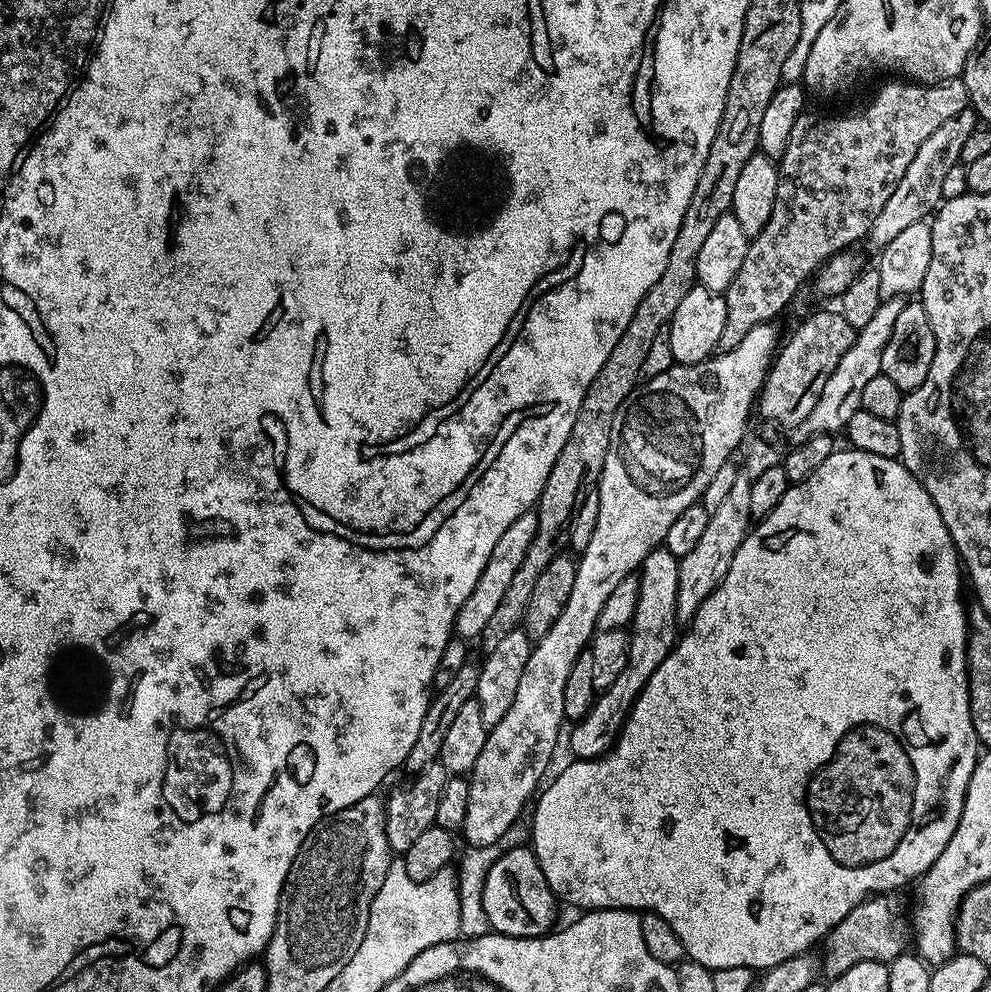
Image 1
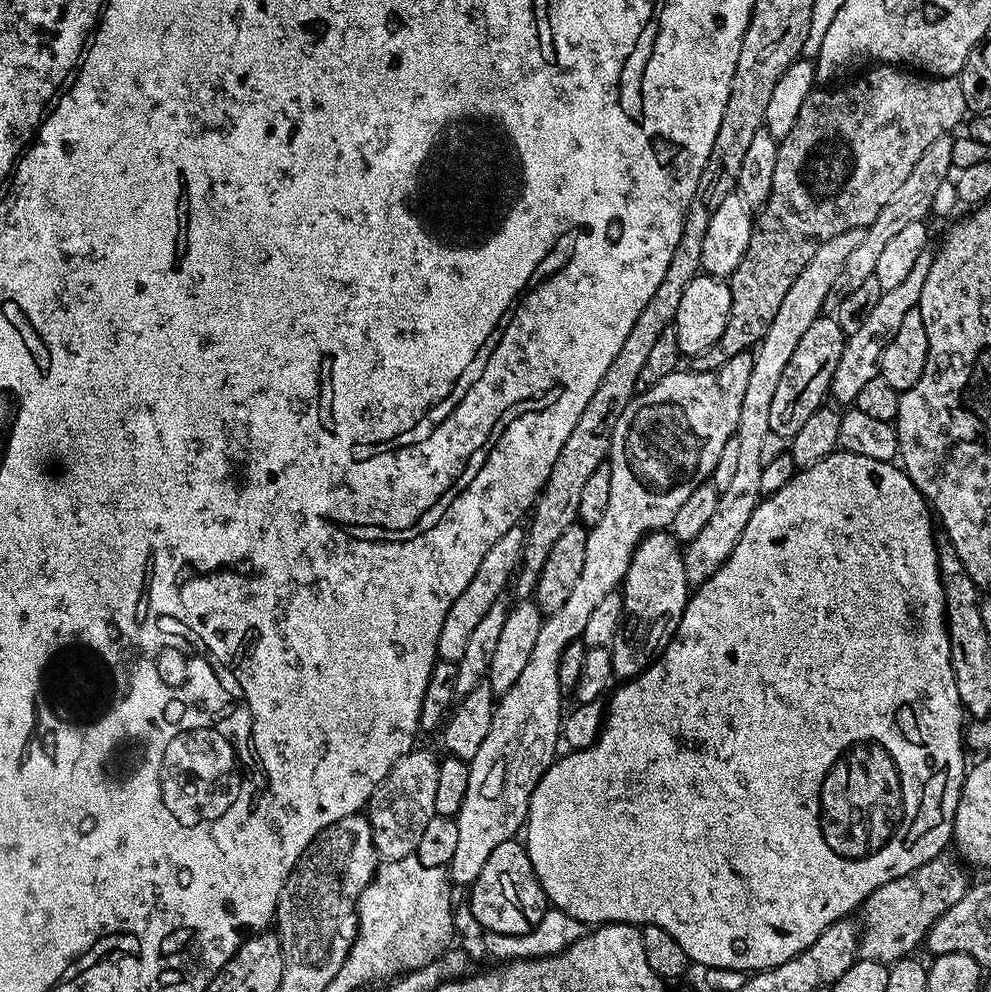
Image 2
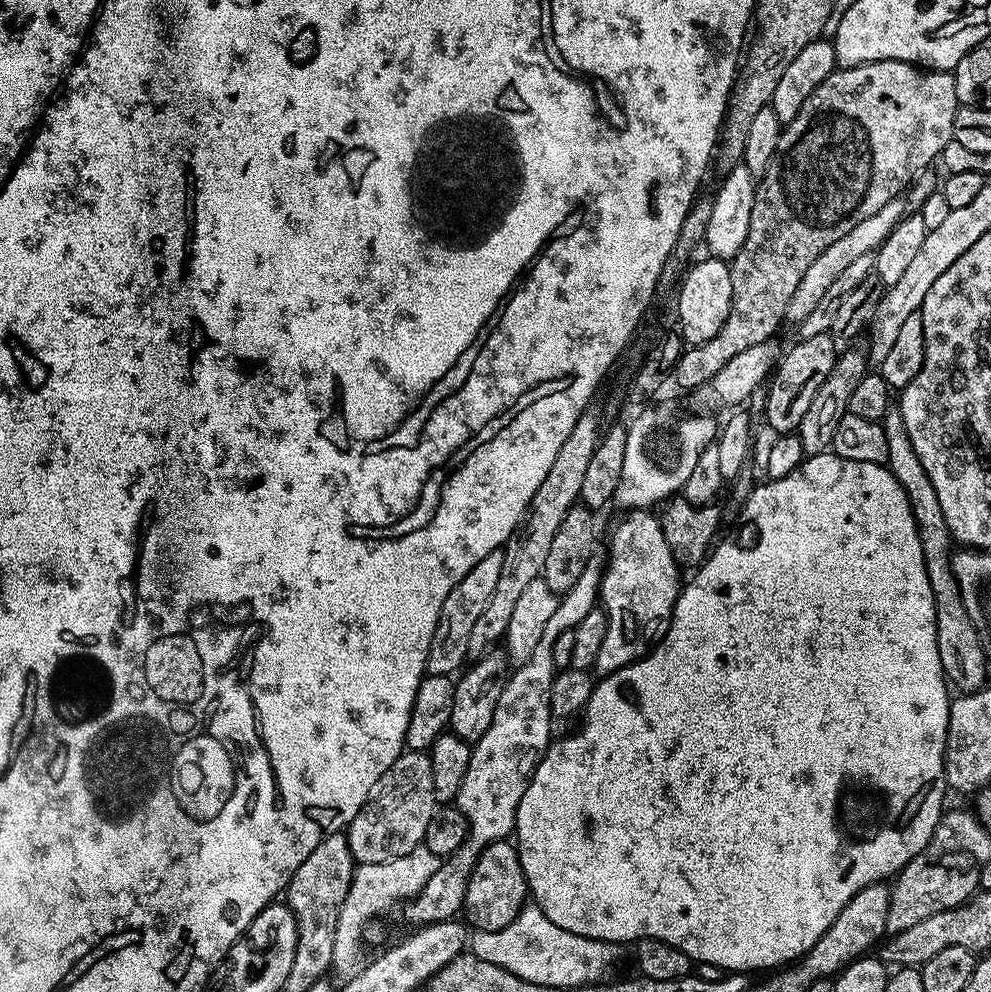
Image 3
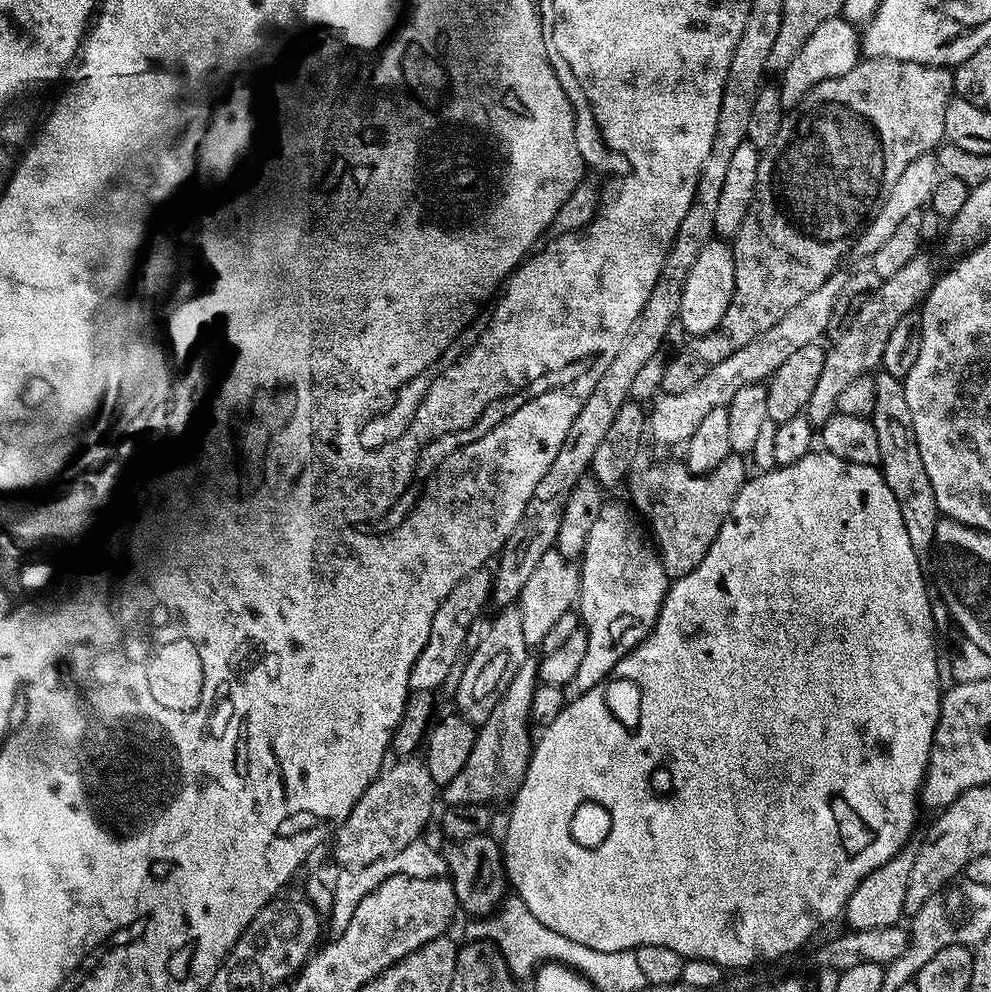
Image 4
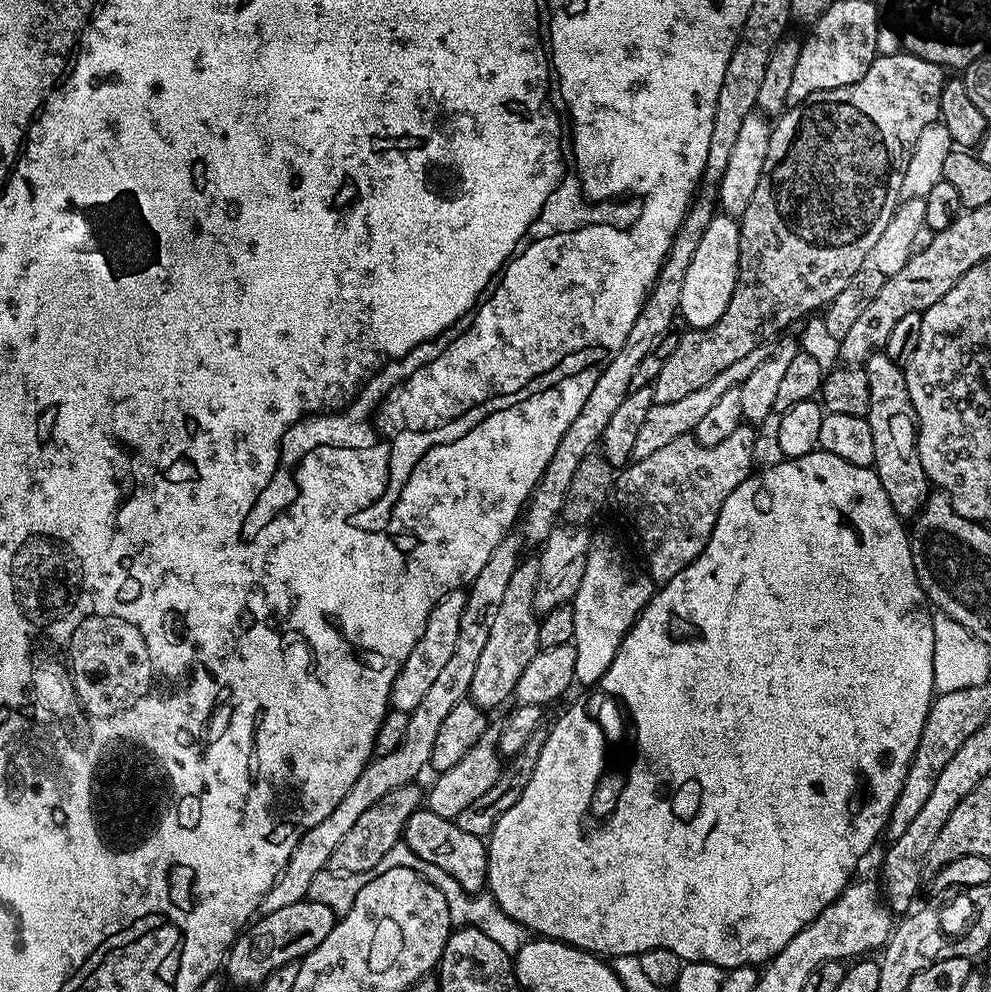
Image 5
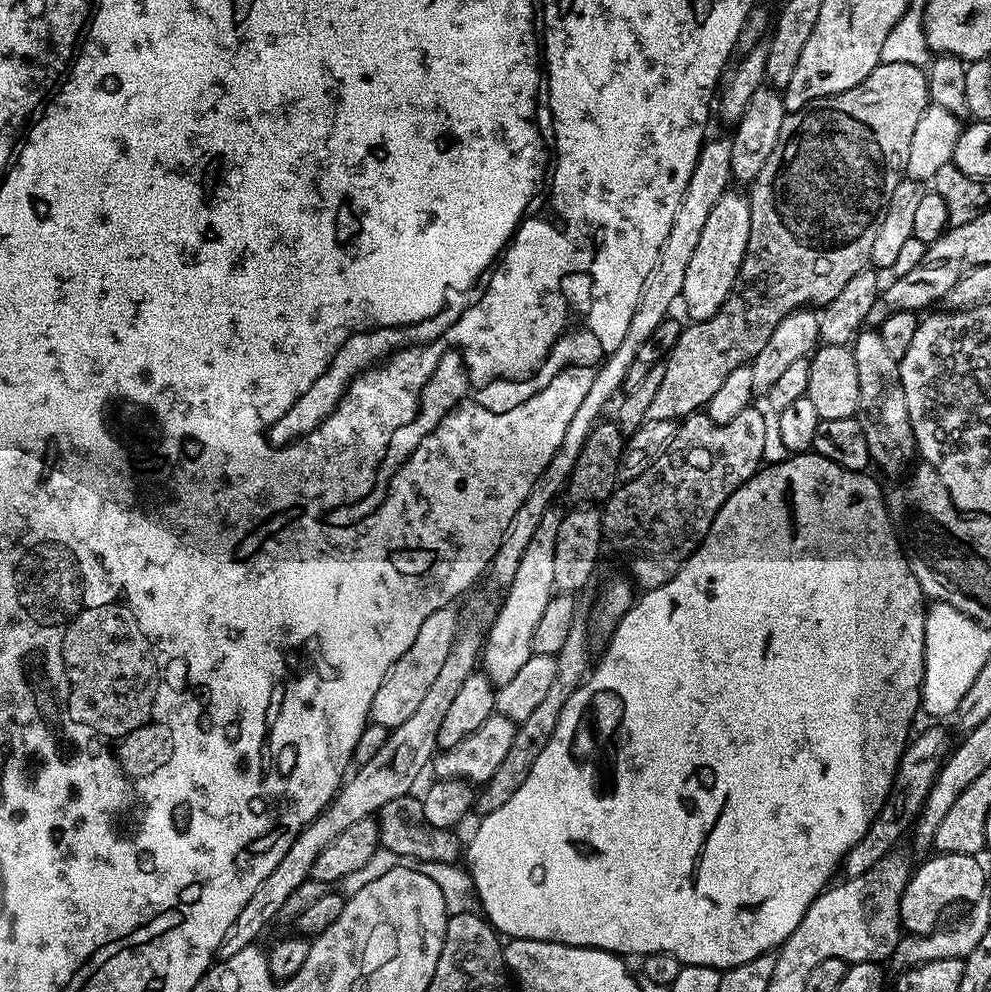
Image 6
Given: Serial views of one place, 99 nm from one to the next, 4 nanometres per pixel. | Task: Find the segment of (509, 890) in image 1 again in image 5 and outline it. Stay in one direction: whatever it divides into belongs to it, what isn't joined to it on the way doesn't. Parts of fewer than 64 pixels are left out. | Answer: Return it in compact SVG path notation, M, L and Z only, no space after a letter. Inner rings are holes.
M427 806L417 808L404 823L402 843L410 846L410 850L414 850L418 858L430 862L430 866L439 866L441 870L446 870L446 874L457 880L464 892L483 893L488 882L488 845L485 837L461 830L455 819L448 817L447 820L444 816L447 815Z

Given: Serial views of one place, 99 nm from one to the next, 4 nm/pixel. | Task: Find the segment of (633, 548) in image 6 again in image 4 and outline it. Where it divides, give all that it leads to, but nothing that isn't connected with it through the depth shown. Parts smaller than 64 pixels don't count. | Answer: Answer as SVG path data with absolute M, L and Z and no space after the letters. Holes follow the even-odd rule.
M733 454L718 462L705 476L696 476L687 464L677 462L661 468L640 466L628 477L627 499L650 529L669 581L690 574L690 570L706 558L706 550L710 550L714 538L718 538L718 530L722 530L722 522L726 522L734 506L734 498L738 498L745 480L749 479L750 471L744 463L745 457Z

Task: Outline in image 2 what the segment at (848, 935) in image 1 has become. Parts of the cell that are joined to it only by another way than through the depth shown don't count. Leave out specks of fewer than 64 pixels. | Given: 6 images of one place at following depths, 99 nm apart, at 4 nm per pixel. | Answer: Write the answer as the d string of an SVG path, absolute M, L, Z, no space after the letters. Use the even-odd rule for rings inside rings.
M948 855L935 856L930 862L918 866L918 870L902 878L894 878L886 882L886 886L878 886L869 894L862 905L864 920L859 959L891 966L897 960L911 957L915 953L912 951L927 941L930 926L934 926L936 919L946 914L954 902L962 899L970 887L970 879L964 873L965 865L955 855Z

